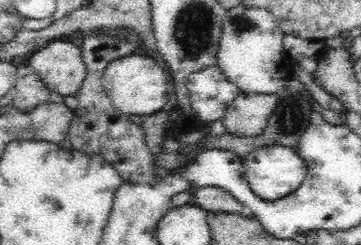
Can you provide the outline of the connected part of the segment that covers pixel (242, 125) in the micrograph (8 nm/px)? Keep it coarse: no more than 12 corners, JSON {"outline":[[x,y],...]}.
{"outline":[[240,93],[223,126],[236,138],[263,134],[280,94]]}

